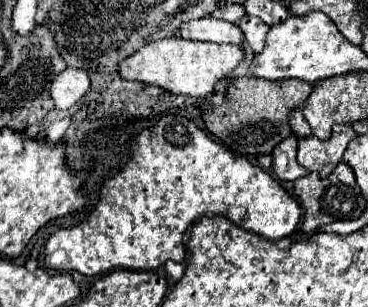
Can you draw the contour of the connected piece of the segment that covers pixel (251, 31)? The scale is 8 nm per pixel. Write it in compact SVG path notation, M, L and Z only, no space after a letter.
M244 16L244 18L238 22L238 28L244 32L244 38L246 38L246 42L252 46L254 52L262 50L264 38L266 38L270 26L266 26L266 24L264 24L260 18L256 18L256 16Z

